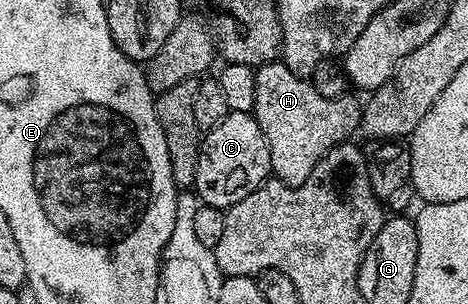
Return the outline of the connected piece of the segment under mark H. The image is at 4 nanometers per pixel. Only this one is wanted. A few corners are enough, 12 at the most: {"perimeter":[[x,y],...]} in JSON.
{"perimeter":[[282,60],[255,69],[274,180],[303,185],[361,125]]}

